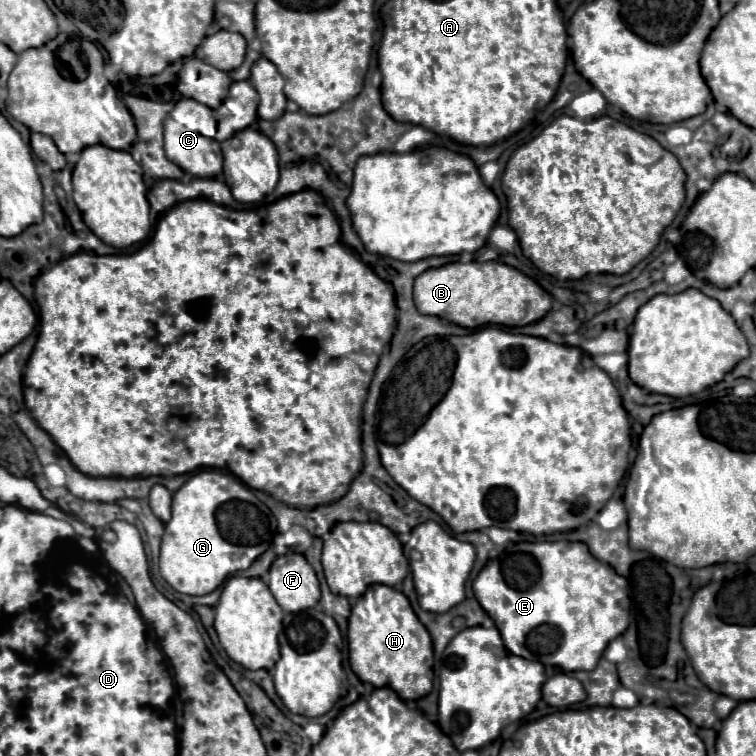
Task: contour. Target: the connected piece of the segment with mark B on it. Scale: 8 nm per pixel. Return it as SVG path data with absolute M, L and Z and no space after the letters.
M450 262L426 270L414 280L414 304L420 314L446 318L464 328L484 324L526 326L540 320L552 308L552 296L532 278L504 262Z

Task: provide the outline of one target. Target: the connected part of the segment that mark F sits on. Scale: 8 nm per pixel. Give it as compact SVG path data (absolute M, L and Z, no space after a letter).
M290 552L278 556L268 570L268 586L286 612L314 608L320 600L320 582L306 556Z

